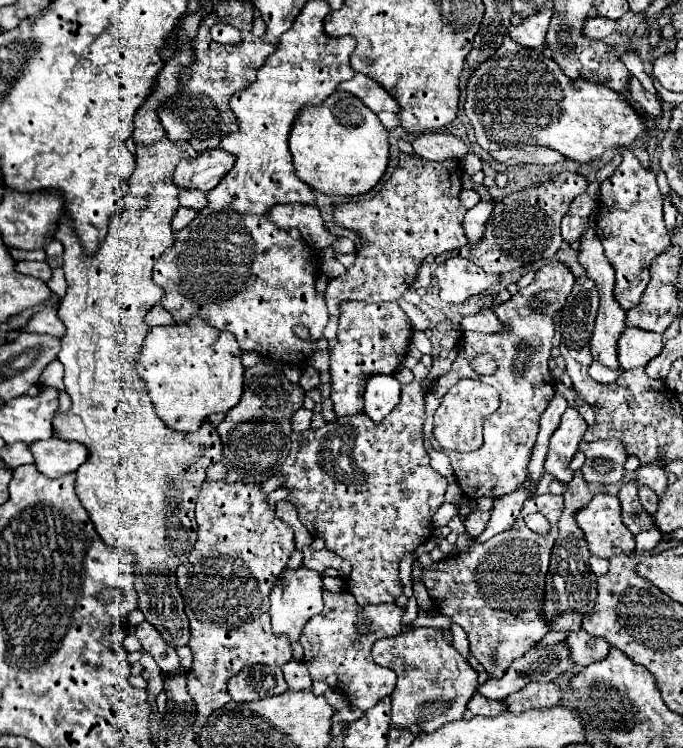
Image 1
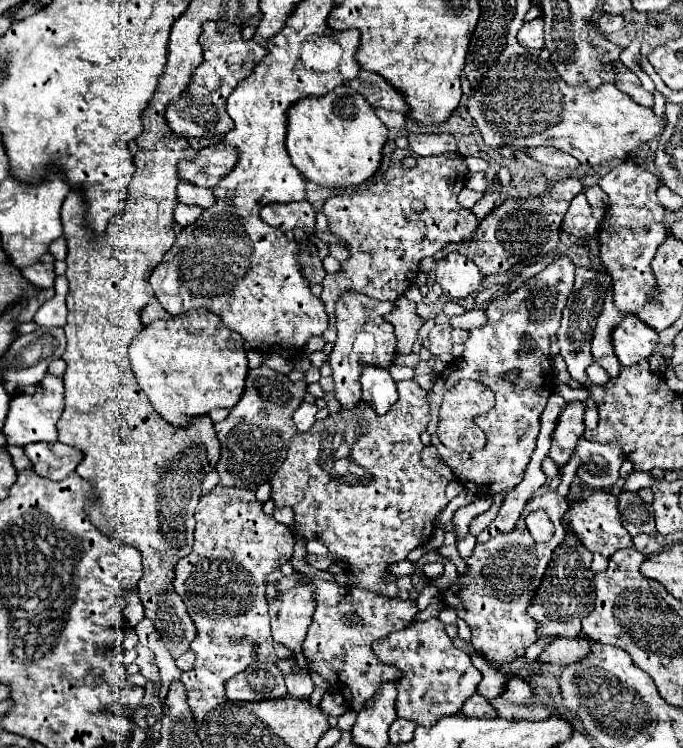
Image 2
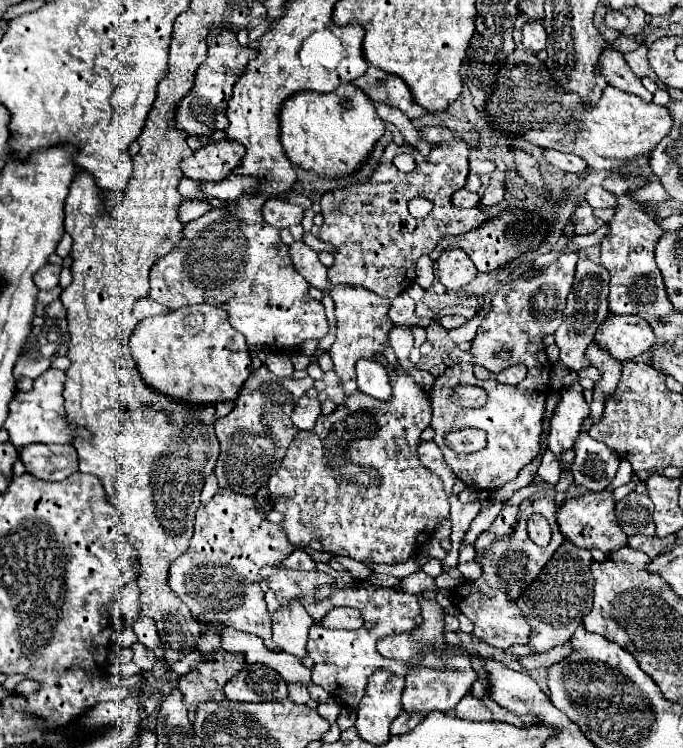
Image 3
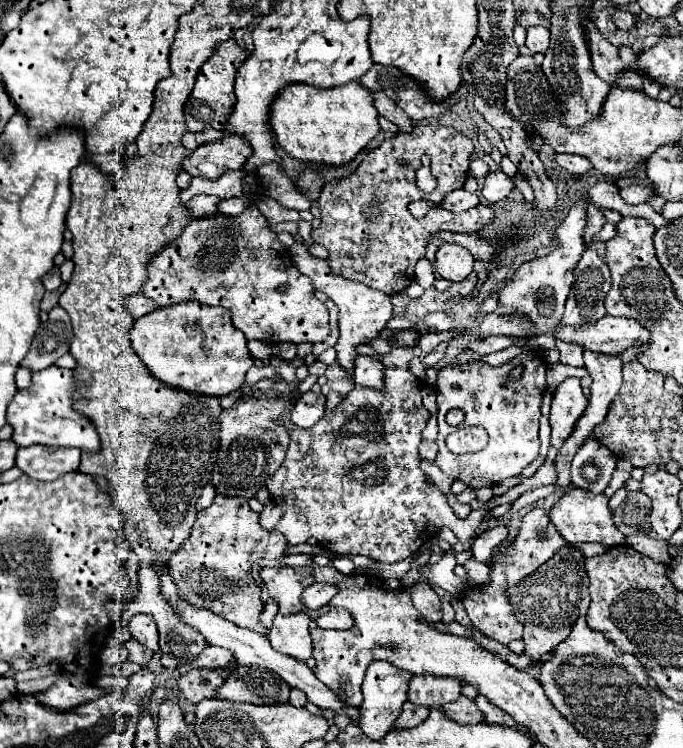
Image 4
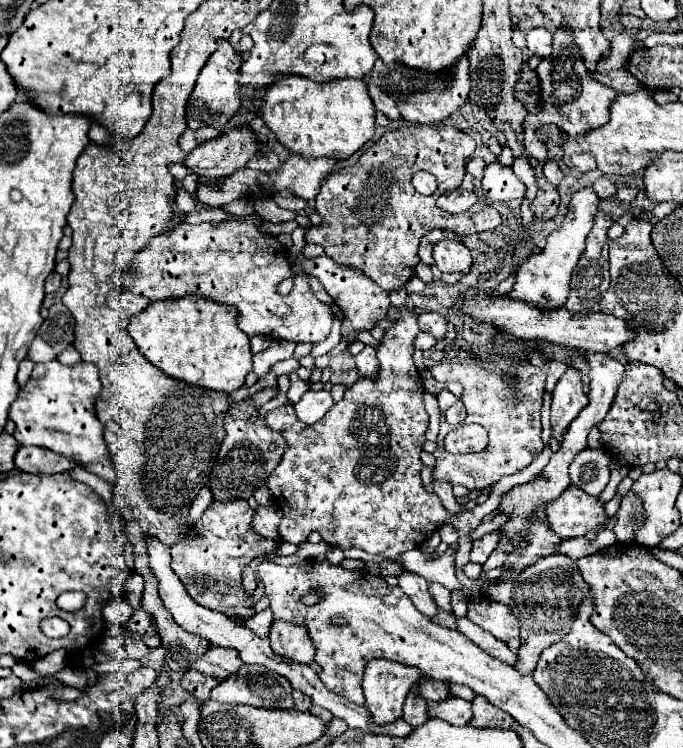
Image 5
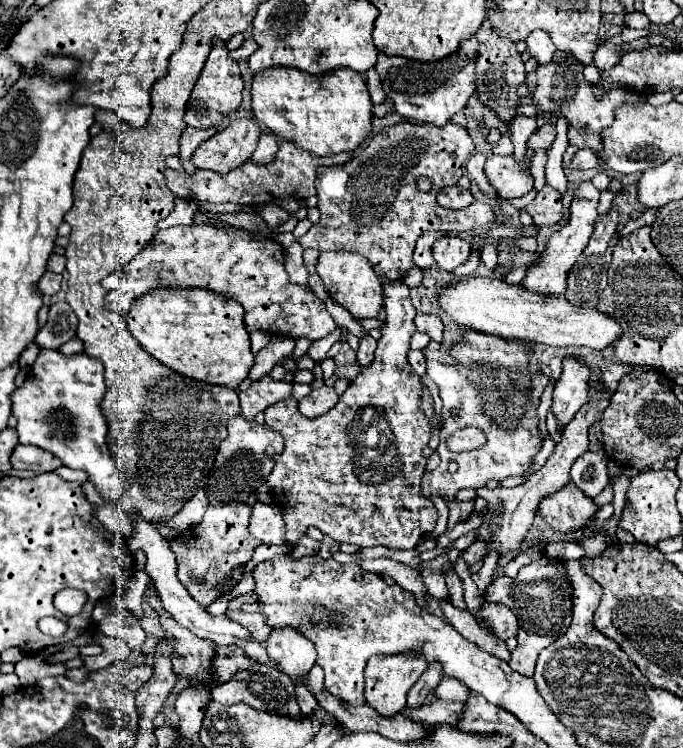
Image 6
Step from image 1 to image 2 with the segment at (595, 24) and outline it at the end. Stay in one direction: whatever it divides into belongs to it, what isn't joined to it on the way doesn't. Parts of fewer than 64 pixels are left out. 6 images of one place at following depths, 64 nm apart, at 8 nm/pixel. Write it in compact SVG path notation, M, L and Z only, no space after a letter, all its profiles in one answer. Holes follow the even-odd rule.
M604 14L604 16L600 16L600 18L596 20L596 28L598 28L598 32L602 32L602 34L616 32L616 30L624 28L624 18L622 18L622 16L608 16L608 14Z

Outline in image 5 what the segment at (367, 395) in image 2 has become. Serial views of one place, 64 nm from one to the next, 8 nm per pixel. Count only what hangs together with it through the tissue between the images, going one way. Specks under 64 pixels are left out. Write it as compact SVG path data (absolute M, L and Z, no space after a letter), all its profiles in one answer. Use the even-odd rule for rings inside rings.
M366 346L358 356L356 356L356 370L360 378L376 378L378 374L378 360L376 360L376 350L372 346Z

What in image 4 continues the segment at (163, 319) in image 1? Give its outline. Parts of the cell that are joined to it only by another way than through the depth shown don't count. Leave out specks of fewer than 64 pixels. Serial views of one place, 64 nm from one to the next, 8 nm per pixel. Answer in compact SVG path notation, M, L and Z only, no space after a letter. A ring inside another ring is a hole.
M136 294L136 296L132 296L132 298L128 300L128 310L130 310L130 314L132 314L134 318L146 316L146 314L158 310L158 308L160 308L160 306L158 306L154 300L146 298L144 294Z

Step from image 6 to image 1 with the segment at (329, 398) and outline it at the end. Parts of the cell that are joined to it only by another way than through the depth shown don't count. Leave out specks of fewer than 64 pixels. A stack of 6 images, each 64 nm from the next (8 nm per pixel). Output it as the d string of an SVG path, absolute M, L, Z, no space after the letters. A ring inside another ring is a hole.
M300 408L300 410L292 416L292 430L294 430L294 432L308 430L308 428L310 428L310 418L312 418L312 412Z

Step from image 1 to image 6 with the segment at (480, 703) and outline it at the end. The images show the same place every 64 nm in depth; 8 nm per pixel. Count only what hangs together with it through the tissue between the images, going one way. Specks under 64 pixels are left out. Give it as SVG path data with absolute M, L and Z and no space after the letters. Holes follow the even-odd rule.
M438 700L434 704L424 704L424 708L418 708L408 718L422 724L458 724L462 720L464 706L464 702Z

